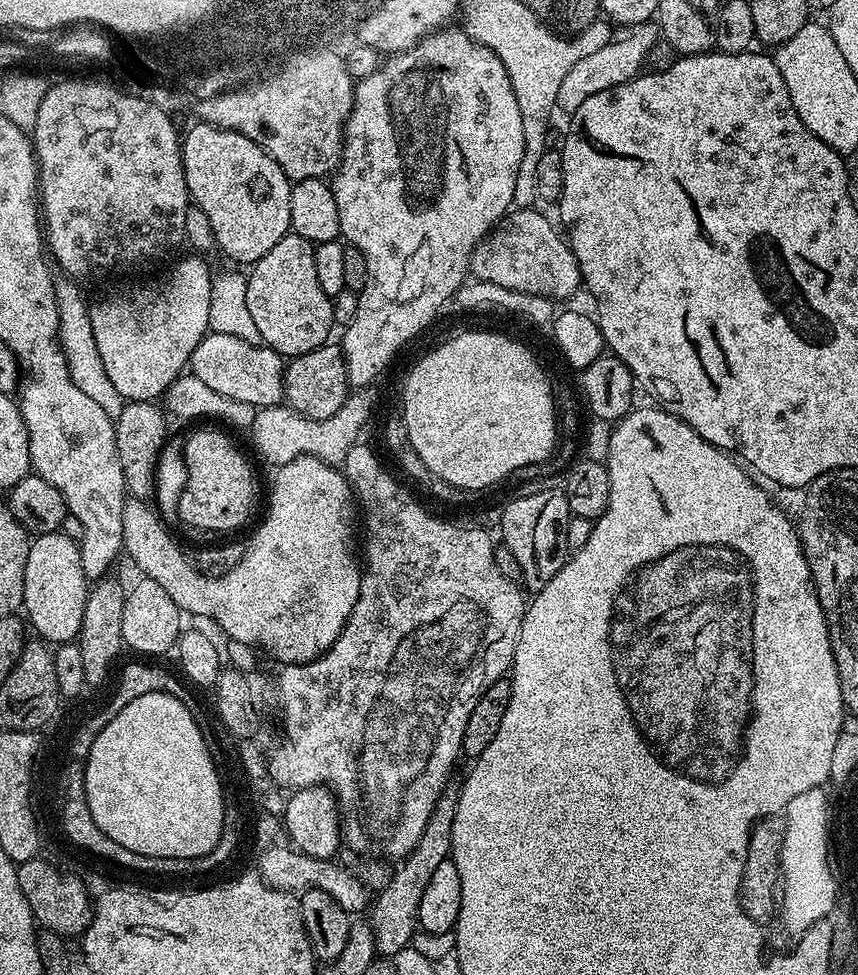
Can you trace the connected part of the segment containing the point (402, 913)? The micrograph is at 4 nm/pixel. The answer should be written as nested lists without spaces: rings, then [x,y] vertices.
[[[455,787],[445,788],[444,793],[438,798],[434,814],[430,814],[430,822],[426,822],[426,830],[422,834],[422,838],[418,838],[418,846],[414,846],[412,853],[404,857],[402,863],[397,867],[401,868],[385,882],[384,889],[382,889],[382,884],[371,901],[370,923],[376,950],[380,956],[398,954],[403,948],[409,947],[412,943],[412,936],[418,931],[420,922],[418,902],[422,902],[422,894],[426,891],[430,878],[434,875],[434,869],[443,860],[449,859],[452,854],[454,814],[459,797],[460,793]]]

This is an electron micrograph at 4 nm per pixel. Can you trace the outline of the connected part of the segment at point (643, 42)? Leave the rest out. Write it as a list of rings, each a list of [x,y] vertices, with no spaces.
[[[645,22],[635,25],[629,32],[632,33],[625,40],[613,38],[606,46],[602,46],[602,50],[582,58],[582,62],[575,64],[566,73],[566,79],[563,80],[556,99],[556,107],[561,113],[563,111],[565,114],[574,113],[578,110],[578,106],[582,106],[582,102],[586,102],[586,98],[594,98],[594,94],[607,88],[622,86],[622,82],[630,82],[641,73],[643,68],[640,67],[645,67],[652,49],[661,39],[660,25],[656,22]]]

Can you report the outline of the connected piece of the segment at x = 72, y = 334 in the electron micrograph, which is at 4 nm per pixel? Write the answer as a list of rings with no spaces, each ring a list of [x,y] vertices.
[[[72,278],[56,280],[60,348],[64,351],[70,378],[74,378],[74,384],[78,386],[78,390],[83,390],[97,406],[102,406],[102,410],[106,410],[106,414],[115,418],[118,414],[122,414],[126,401],[122,394],[118,394],[118,390],[114,390],[114,382],[110,382],[110,377],[106,375],[102,354],[98,354],[98,342],[94,342],[94,326],[90,326],[89,301],[84,300],[76,284],[79,283]]]

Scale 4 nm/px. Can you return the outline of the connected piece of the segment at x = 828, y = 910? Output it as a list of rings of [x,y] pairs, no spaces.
[[[823,787],[806,790],[787,803],[781,852],[780,901],[778,908],[785,932],[799,940],[808,929],[832,913],[837,897],[837,875],[830,866],[828,848],[828,798]]]

